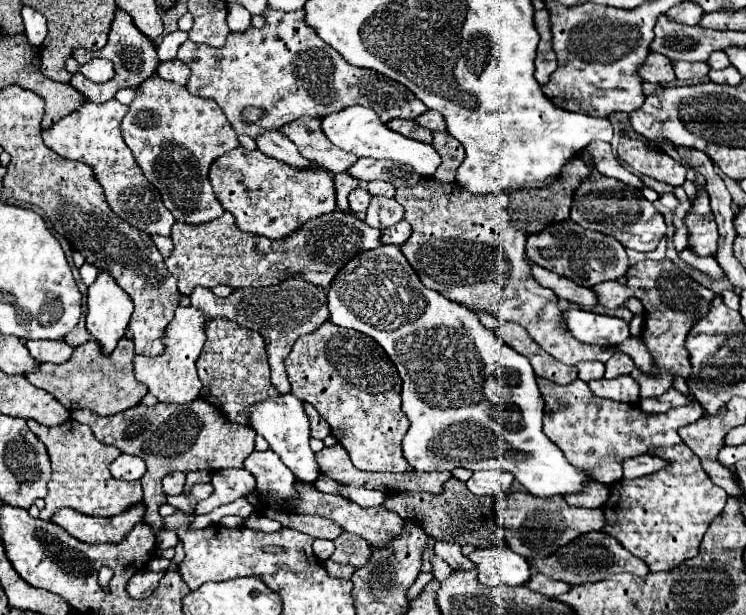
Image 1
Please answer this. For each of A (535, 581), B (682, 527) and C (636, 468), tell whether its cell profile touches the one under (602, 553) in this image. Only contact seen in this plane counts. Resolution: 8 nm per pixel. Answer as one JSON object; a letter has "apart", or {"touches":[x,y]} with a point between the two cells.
{"A":{"touches":[550,576]},"B":{"touches":[627,549]},"C":"apart"}

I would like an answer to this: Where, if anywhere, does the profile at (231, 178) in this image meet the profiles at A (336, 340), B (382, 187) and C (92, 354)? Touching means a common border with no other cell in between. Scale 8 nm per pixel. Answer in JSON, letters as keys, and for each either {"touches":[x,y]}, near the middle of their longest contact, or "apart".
{"A":"apart","B":"apart","C":"apart"}

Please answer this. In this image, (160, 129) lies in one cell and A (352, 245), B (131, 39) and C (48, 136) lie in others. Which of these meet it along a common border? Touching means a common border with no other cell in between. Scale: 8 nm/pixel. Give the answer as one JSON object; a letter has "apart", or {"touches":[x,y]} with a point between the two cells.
{"A":{"touches":[201,223]},"B":{"touches":[146,80]},"C":{"touches":[141,168]}}

